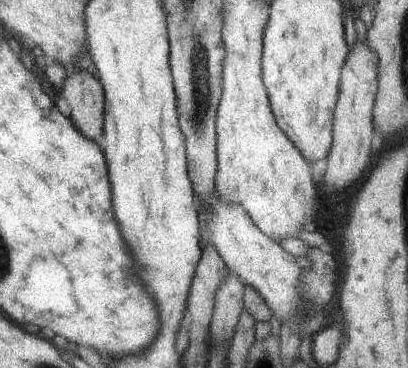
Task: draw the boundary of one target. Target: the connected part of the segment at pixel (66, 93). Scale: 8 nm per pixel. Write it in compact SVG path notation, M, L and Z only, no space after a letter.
M77 70L67 76L60 94L70 105L70 119L74 125L97 142L104 134L106 96L103 83L97 82L91 73Z

